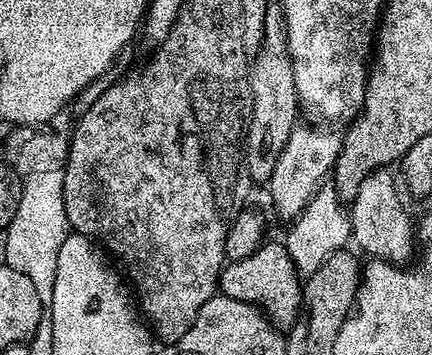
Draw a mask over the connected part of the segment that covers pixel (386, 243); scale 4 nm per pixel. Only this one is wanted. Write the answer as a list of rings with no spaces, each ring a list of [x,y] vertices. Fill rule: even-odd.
[[[388,168],[375,170],[366,176],[366,180],[362,180],[358,196],[354,196],[350,204],[351,241],[357,242],[368,253],[369,259],[404,264],[415,253],[416,228],[400,200],[397,179],[394,174],[392,179],[391,173],[393,171]]]

